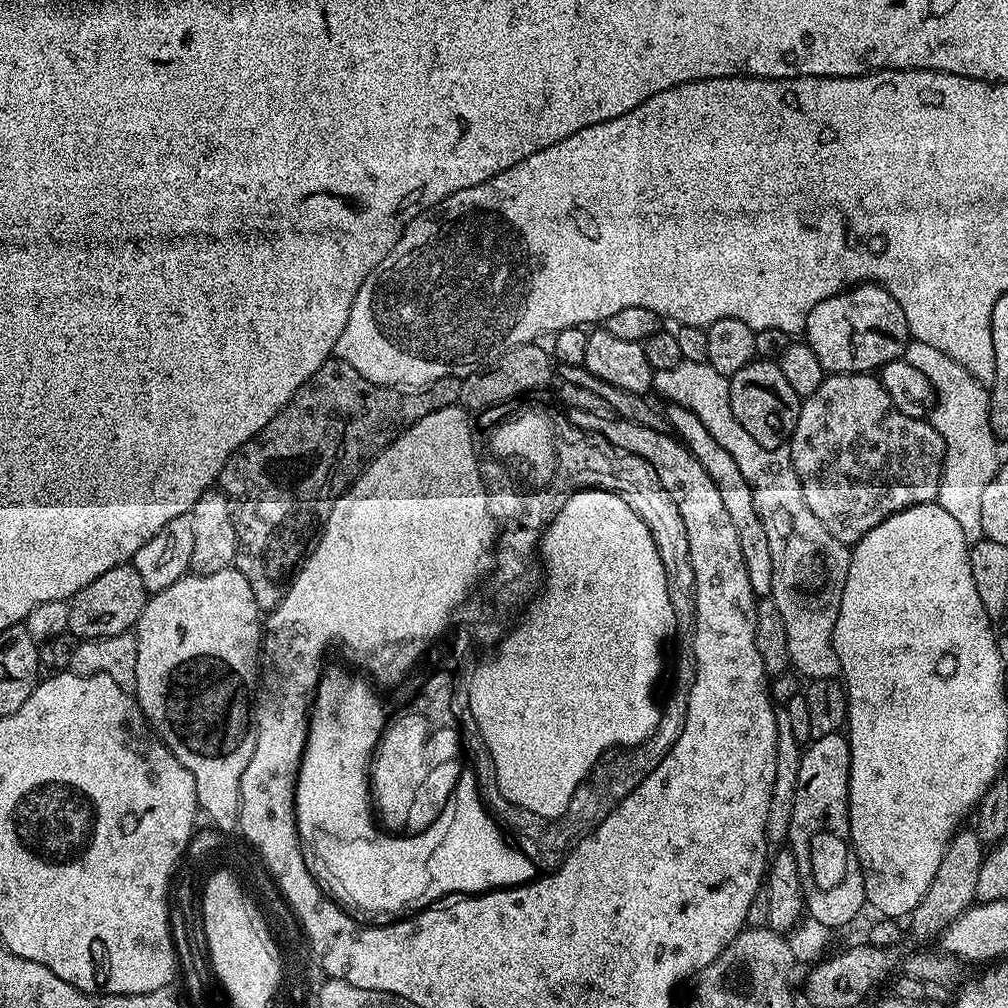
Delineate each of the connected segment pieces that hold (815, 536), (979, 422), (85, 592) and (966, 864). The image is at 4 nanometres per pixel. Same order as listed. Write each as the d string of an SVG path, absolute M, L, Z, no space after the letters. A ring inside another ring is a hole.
M684 358L678 366L670 370L656 370L652 374L652 387L655 395L660 395L664 402L684 406L686 410L694 410L698 418L702 418L706 430L722 445L738 462L738 470L750 486L750 494L754 494L754 510L758 510L758 518L762 518L762 526L766 526L766 542L770 542L770 562L772 563L772 595L770 599L778 606L778 614L782 614L782 626L786 626L786 646L791 667L801 677L813 680L830 680L840 676L838 654L832 645L834 622L838 622L838 610L842 602L842 590L846 586L846 574L850 570L852 557L849 545L838 542L818 517L806 506L806 498L802 498L802 486L798 482L798 474L794 470L791 447L763 448L742 430L742 422L734 418L734 410L730 410L729 377L718 374L714 366L706 362L700 364L696 360Z
M909 339L902 358L910 362L910 366L922 370L932 384L934 403L930 409L930 422L944 440L944 469L936 500L946 514L956 519L969 545L977 544L984 539L982 494L1002 463L1002 457L996 453L998 437L991 430L989 389L978 383L965 368L958 366L954 358L942 354L942 350L927 342Z
M119 564L100 575L69 601L68 631L78 640L112 637L133 629L147 604L148 593L138 570L132 564Z
M974 830L964 831L957 831L948 843L946 854L942 854L942 863L938 866L938 874L934 874L934 882L930 882L930 890L926 890L922 902L918 902L910 914L912 932L920 940L939 937L976 900L978 873L982 871L986 845Z

